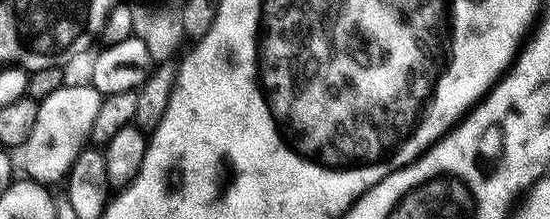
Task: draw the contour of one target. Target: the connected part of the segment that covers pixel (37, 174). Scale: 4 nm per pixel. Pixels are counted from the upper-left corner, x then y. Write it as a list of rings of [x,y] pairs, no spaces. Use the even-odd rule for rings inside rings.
[[[66,82],[61,88],[52,90],[48,98],[38,101],[36,123],[32,126],[32,134],[24,138],[16,156],[21,175],[25,179],[47,186],[54,186],[57,180],[58,183],[65,181],[76,158],[82,149],[87,147],[92,122],[100,110],[102,98],[103,93],[97,92],[89,82],[83,82],[83,84]]]

